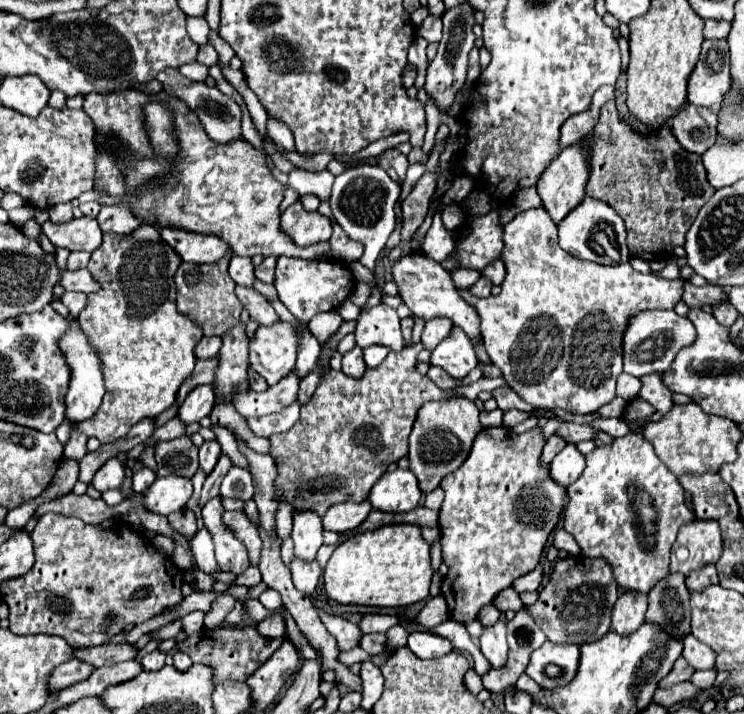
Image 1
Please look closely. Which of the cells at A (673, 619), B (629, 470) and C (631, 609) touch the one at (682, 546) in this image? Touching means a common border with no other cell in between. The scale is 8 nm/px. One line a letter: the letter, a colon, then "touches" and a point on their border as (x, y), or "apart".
A: touches (679, 572)
B: touches (674, 542)
C: apart

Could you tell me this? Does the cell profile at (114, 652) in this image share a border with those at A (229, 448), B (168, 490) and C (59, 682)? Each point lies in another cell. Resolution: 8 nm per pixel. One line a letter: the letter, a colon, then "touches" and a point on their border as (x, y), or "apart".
A: apart
B: apart
C: touches (84, 662)

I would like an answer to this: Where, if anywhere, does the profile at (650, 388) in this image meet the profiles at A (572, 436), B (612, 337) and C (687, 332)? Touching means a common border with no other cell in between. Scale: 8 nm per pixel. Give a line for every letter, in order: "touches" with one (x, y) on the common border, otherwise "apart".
A: apart
B: apart
C: touches (650, 373)

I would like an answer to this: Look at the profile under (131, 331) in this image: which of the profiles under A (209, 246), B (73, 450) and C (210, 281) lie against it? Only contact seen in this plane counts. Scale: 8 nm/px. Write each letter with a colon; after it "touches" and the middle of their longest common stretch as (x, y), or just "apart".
A: touches (168, 245)
B: touches (81, 431)
C: touches (176, 307)

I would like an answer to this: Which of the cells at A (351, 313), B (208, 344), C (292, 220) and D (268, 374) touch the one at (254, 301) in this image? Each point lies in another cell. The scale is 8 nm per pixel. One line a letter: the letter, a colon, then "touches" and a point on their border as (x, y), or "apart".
A: apart
B: apart
C: apart
D: touches (269, 324)

